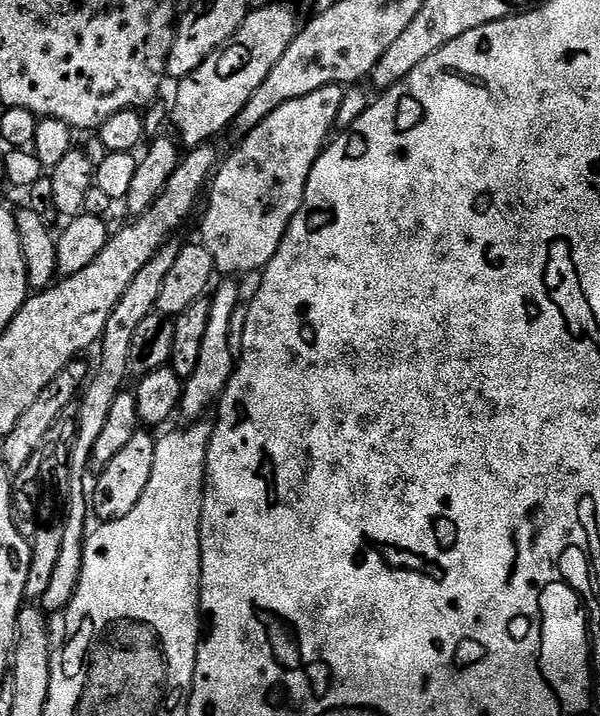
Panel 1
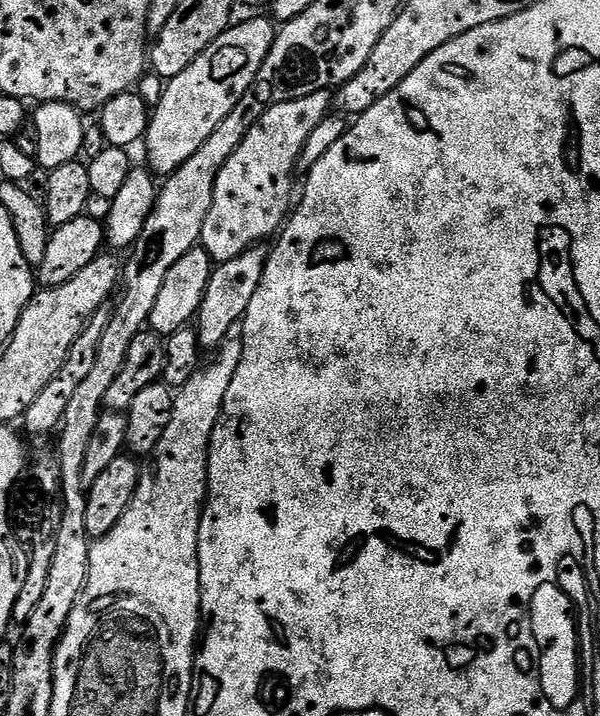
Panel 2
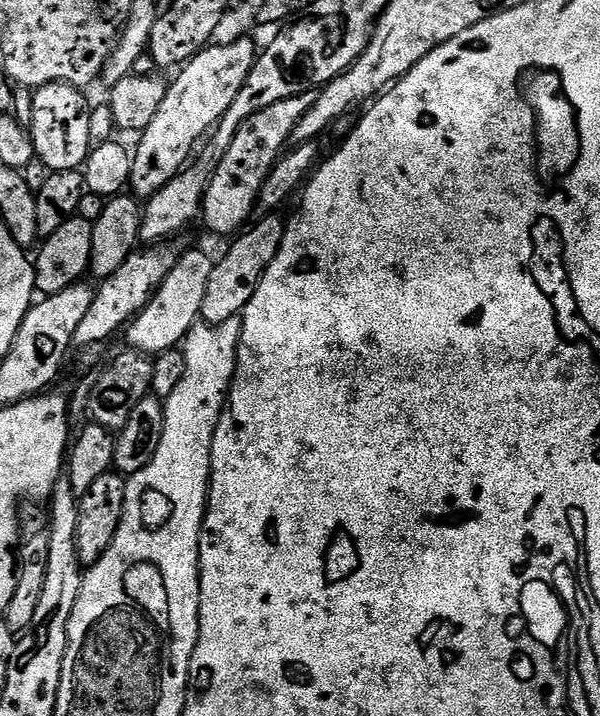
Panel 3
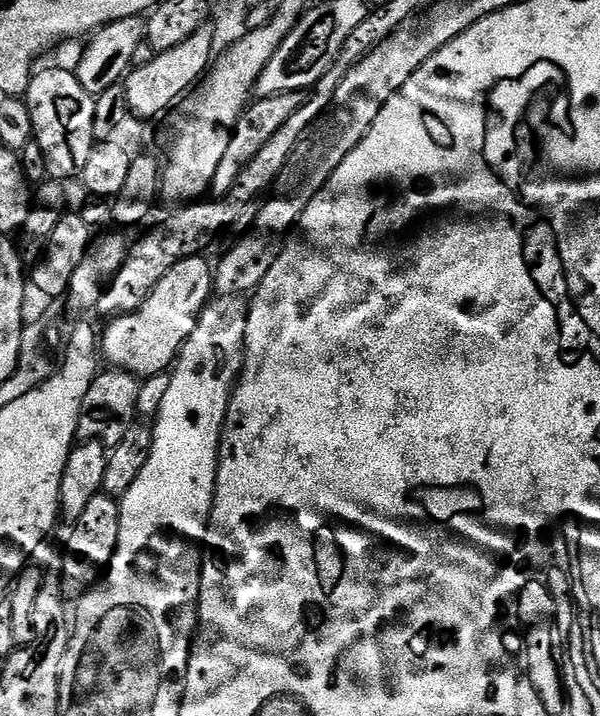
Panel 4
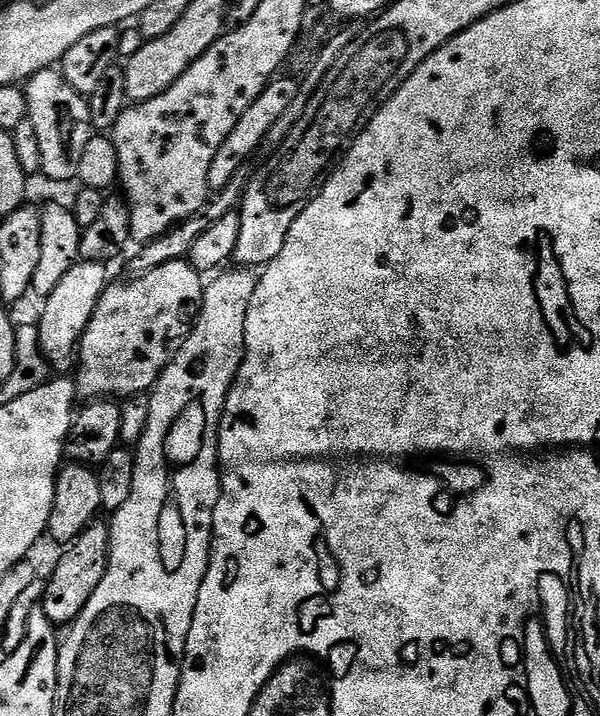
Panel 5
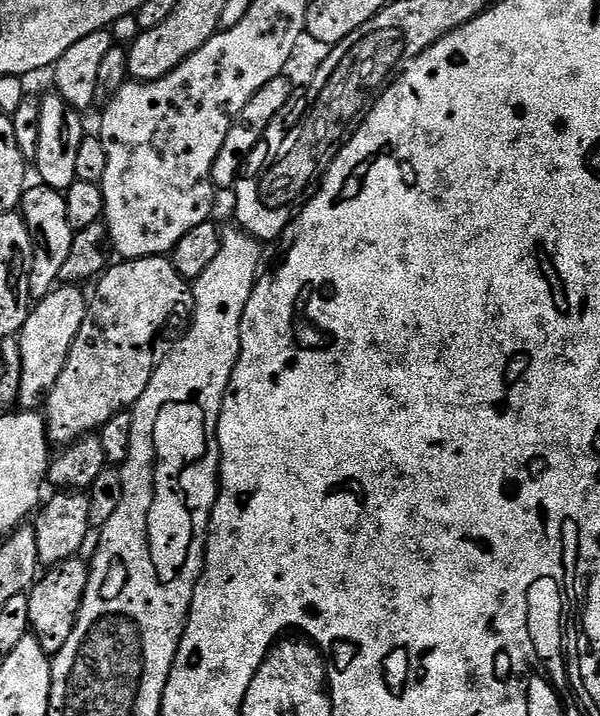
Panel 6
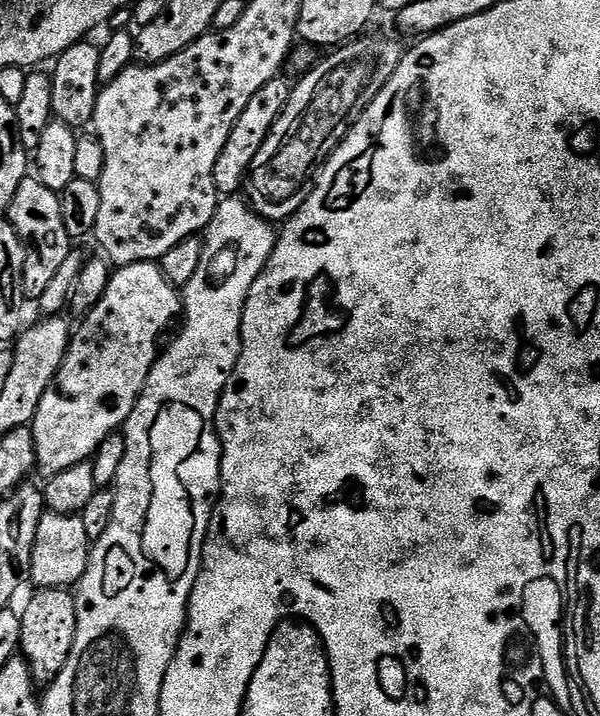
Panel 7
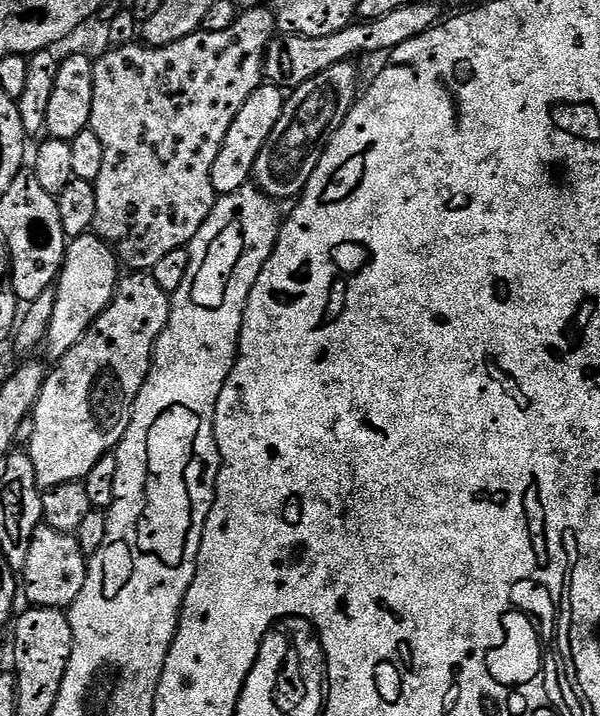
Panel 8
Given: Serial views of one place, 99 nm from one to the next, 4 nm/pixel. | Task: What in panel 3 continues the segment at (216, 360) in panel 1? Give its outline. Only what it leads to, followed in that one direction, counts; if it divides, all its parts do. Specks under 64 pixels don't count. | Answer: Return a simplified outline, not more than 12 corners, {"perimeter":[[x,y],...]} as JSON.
{"perimeter":[[257,219],[213,263],[203,323],[240,316],[286,224]]}

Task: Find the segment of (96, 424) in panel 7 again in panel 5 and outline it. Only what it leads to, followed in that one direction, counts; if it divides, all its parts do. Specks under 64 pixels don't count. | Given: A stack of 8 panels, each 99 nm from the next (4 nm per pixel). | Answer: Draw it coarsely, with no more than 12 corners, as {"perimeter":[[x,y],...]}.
{"perimeter":[[187,259],[109,283],[78,345],[76,391],[156,387],[168,335],[199,309]]}

